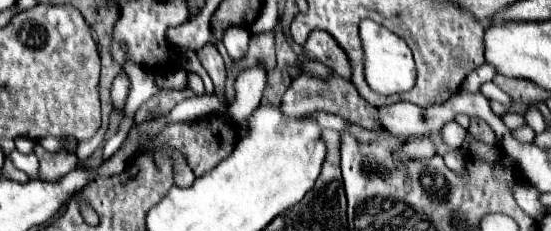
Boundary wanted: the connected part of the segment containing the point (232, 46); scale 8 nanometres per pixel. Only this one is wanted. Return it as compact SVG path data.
M229 27L227 33L223 33L223 45L233 59L241 59L247 53L249 45L249 31L245 27Z

